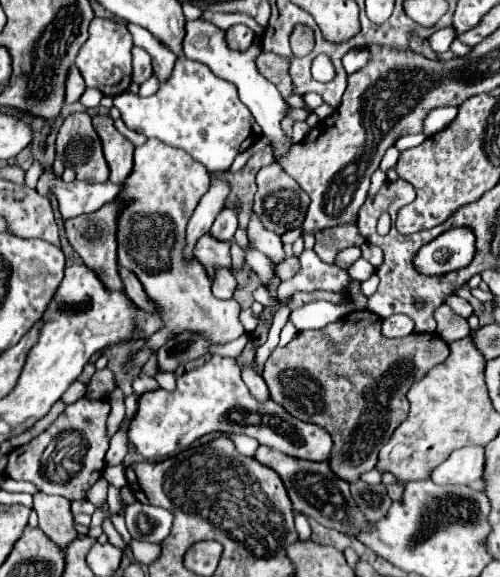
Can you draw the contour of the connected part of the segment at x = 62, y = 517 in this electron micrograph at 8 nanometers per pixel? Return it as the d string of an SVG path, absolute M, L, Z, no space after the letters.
M44 493L34 495L34 509L40 519L42 531L62 549L66 543L74 541L78 535L74 528L74 517L70 511L70 503L62 497L48 497Z

